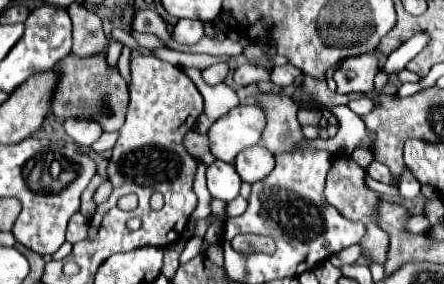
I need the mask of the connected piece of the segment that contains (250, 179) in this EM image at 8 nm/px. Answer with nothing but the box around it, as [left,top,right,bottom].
[234,147,274,185]

